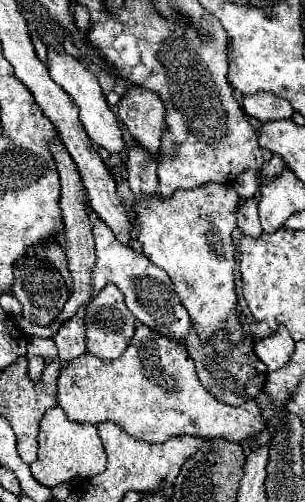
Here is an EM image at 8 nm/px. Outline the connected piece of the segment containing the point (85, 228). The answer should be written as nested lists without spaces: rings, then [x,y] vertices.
[[[54,137],[52,145],[50,145],[50,153],[56,161],[56,169],[58,169],[58,175],[60,175],[60,211],[62,211],[62,219],[64,219],[64,241],[66,241],[66,257],[68,257],[68,267],[70,267],[70,273],[72,273],[72,279],[74,279],[74,293],[70,295],[70,299],[66,301],[64,309],[58,313],[56,317],[56,325],[64,325],[70,317],[76,315],[78,307],[88,303],[90,297],[92,297],[92,265],[96,263],[96,253],[94,253],[94,237],[92,237],[92,223],[90,223],[90,217],[88,217],[88,197],[84,193],[84,187],[82,187],[82,181],[80,181],[80,175],[78,175],[78,169],[72,161],[72,157],[68,155],[64,143],[60,141],[60,137]]]

